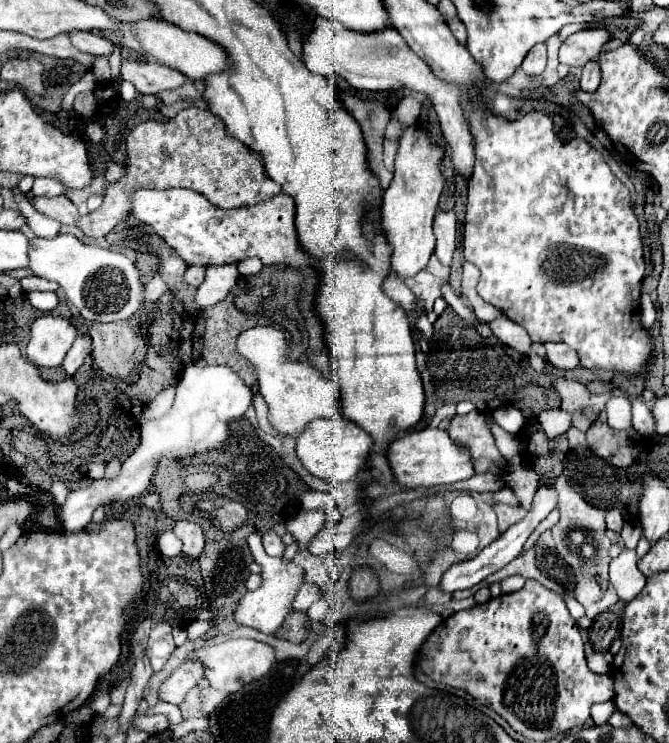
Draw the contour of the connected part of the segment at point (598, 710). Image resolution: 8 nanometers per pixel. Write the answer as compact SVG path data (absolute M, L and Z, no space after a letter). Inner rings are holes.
M604 701L604 703L596 703L592 707L592 719L594 719L594 725L602 727L602 725L608 725L608 719L612 717L612 713L616 711L616 705L612 701Z

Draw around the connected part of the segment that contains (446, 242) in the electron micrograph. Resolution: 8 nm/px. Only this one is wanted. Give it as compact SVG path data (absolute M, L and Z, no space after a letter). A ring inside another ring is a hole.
M436 213L434 221L434 235L436 235L436 249L434 255L442 265L450 265L452 253L456 249L456 215L454 213Z

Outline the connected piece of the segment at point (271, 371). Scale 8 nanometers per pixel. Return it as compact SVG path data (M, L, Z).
M252 327L238 337L238 351L256 365L260 393L268 405L268 421L282 437L298 437L314 419L334 417L340 413L340 391L332 377L316 371L310 363L286 359L284 333L274 327Z

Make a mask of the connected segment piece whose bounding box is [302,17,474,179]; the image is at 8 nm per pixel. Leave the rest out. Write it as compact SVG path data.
M316 17L312 31L302 43L302 59L310 73L341 77L356 89L392 91L408 87L428 95L432 99L434 111L438 113L444 139L452 149L452 165L456 175L462 175L464 179L472 175L474 145L468 121L464 119L464 111L458 103L458 87L454 83L444 83L444 79L438 79L426 65L426 61L420 59L408 47L408 43L404 43L404 37L394 27L388 27L388 31L382 31L380 35L358 35L358 31L348 31L348 27L344 27L344 23L336 23L336 19Z

